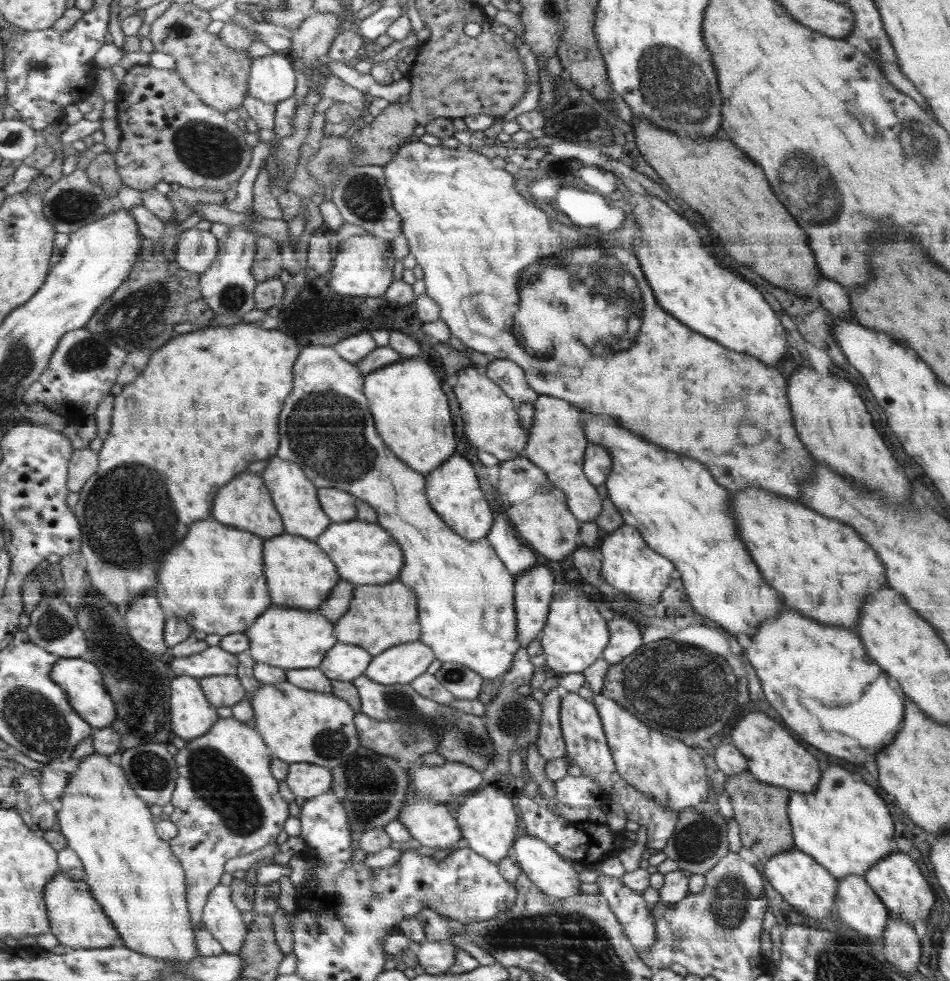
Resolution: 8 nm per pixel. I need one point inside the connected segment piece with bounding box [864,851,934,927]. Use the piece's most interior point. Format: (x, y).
(896, 879)

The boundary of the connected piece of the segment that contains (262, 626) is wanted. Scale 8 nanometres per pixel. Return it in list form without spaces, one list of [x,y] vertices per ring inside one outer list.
[[[270,606],[245,633],[250,639],[248,649],[254,662],[292,670],[320,665],[325,660],[325,654],[338,643],[332,630],[334,625],[318,610]]]

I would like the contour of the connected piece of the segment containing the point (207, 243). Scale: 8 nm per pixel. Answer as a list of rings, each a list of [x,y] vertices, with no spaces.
[[[195,225],[181,234],[176,260],[183,270],[203,276],[218,260],[220,250],[222,246],[216,234],[208,226],[202,230]]]

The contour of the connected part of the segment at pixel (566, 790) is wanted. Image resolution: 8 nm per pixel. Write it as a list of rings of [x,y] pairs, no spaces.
[[[567,775],[555,782],[555,788],[557,800],[569,807],[590,808],[600,800],[591,777]]]

